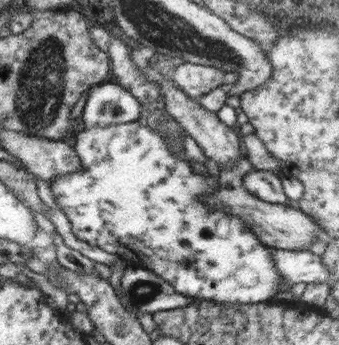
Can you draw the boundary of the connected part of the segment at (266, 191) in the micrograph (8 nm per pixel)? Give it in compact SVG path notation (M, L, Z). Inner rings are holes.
M253 170L246 173L242 180L247 193L251 193L253 197L257 197L261 201L271 204L283 204L287 201L281 181L277 175L273 175L272 171Z

